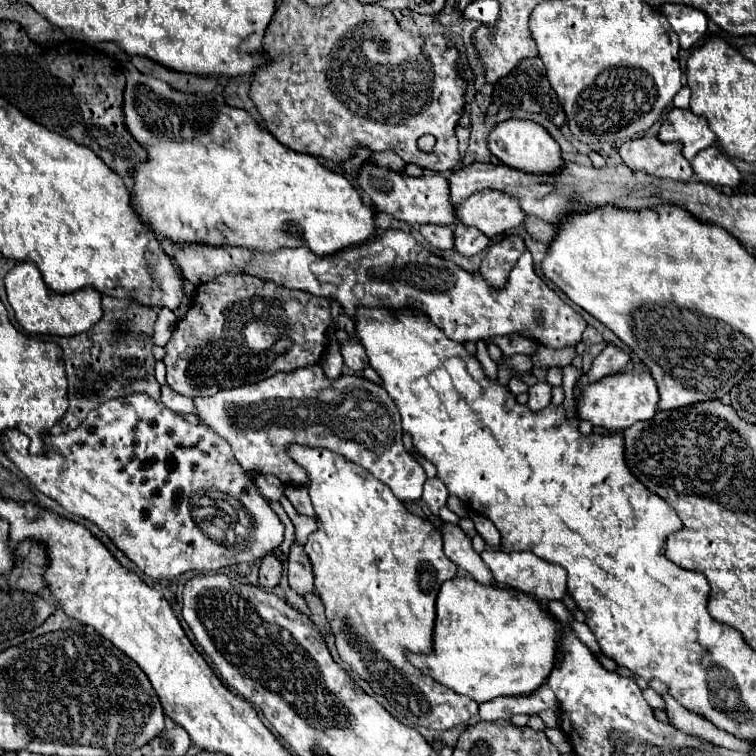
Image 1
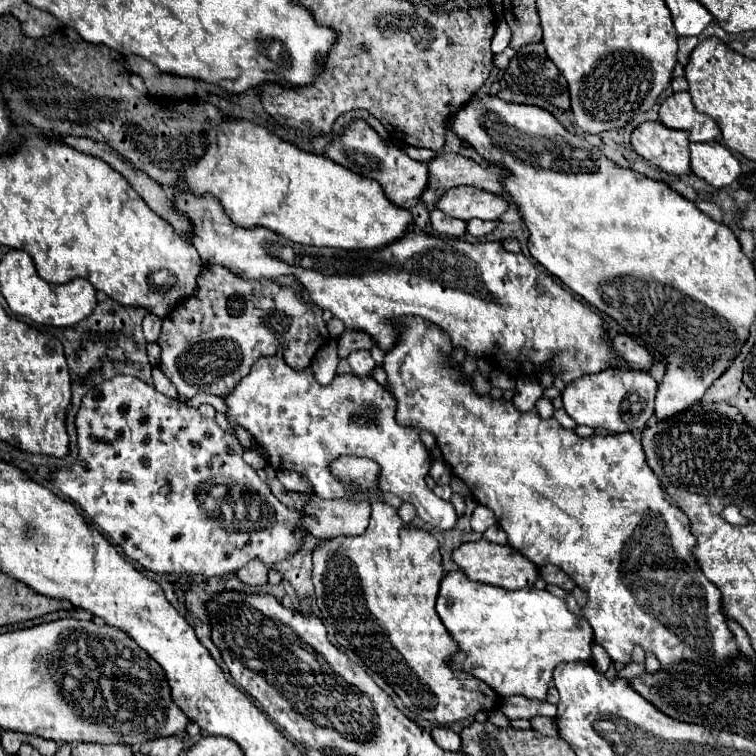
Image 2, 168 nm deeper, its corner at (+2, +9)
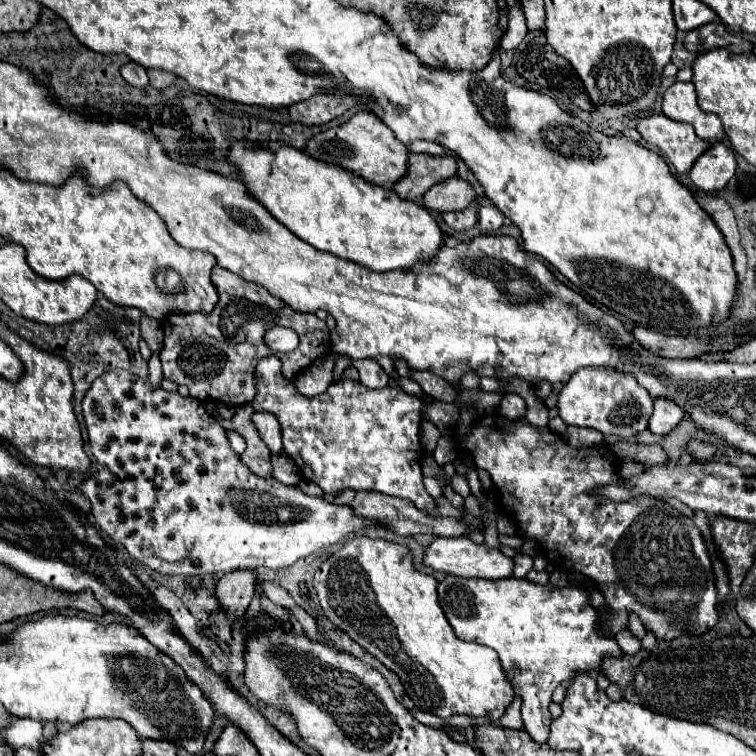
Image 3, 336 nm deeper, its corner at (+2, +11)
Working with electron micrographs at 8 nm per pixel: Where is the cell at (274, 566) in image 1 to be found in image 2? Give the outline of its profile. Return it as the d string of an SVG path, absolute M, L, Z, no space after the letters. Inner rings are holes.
M253 558L237 572L237 576L251 586L259 586L259 584L267 584L267 572L269 568L259 558Z

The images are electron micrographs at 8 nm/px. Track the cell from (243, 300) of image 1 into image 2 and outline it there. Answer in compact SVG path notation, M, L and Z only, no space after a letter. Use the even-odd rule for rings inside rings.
M203 266L201 274L197 276L197 290L193 296L183 300L165 320L161 328L161 336L157 344L161 346L161 362L159 368L163 374L175 384L181 396L187 400L197 394L229 394L233 386L249 374L251 366L263 358L273 356L283 346L283 358L289 366L305 368L311 364L315 352L331 338L327 326L321 318L321 308L309 304L307 312L301 318L291 318L275 310L273 304L273 280L245 280L225 266Z

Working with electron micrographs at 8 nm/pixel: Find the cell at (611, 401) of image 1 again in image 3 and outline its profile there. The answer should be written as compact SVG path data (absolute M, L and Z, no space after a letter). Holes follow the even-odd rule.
M585 368L577 370L559 392L557 400L559 416L567 426L595 428L603 434L635 436L647 428L649 416L653 414L653 398L645 392L633 376L617 376L615 372Z

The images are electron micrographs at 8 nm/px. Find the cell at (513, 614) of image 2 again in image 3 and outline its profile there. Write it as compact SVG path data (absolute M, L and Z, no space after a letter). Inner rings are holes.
M447 576L443 582L439 582L439 604L453 626L453 632L461 640L477 642L483 646L493 648L499 654L501 666L505 674L509 676L509 682L515 688L515 694L523 698L523 724L529 736L543 744L549 738L549 726L551 726L551 694L553 690L563 682L571 680L577 672L597 672L601 664L601 656L617 656L621 648L617 646L613 636L607 636L601 632L599 612L589 604L589 594L583 586L565 586L557 588L553 584L541 586L533 584L529 580L519 578L501 578L501 580L465 580L457 576Z

